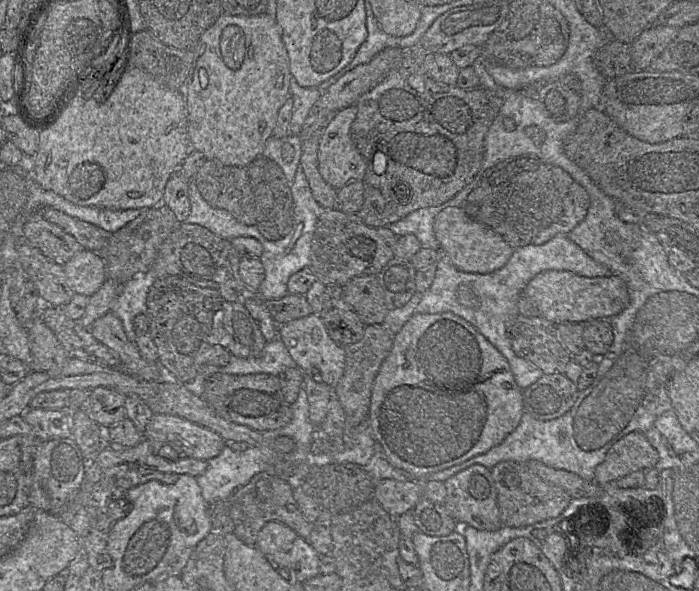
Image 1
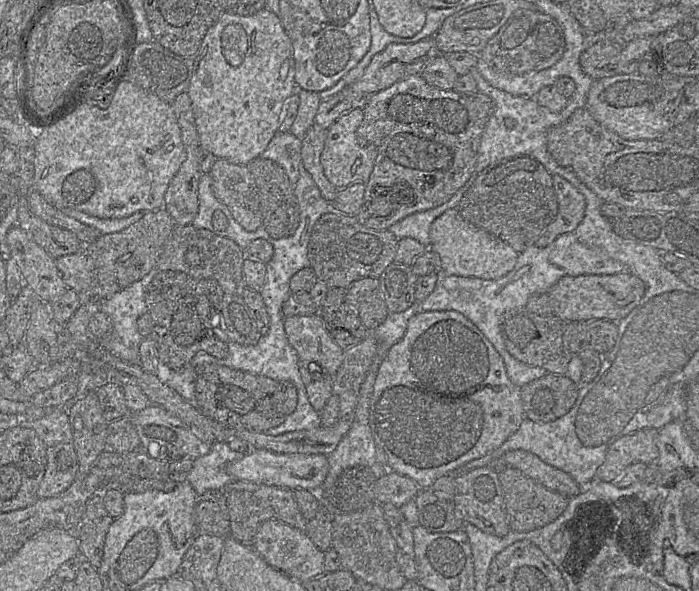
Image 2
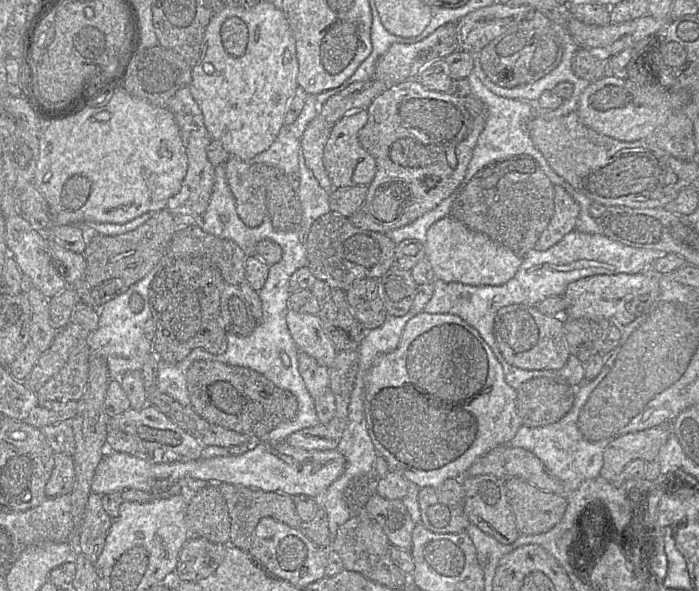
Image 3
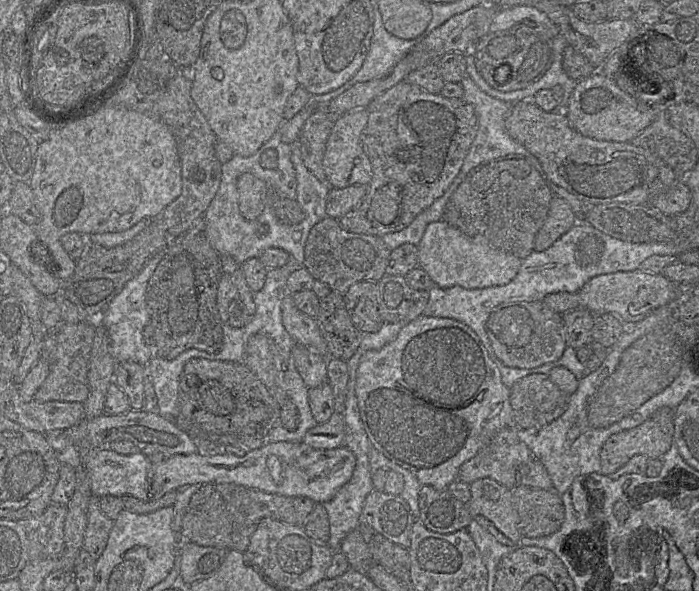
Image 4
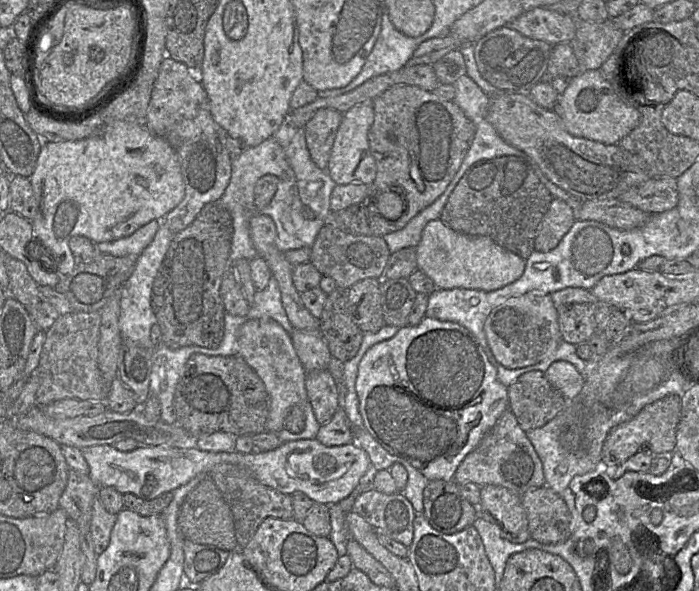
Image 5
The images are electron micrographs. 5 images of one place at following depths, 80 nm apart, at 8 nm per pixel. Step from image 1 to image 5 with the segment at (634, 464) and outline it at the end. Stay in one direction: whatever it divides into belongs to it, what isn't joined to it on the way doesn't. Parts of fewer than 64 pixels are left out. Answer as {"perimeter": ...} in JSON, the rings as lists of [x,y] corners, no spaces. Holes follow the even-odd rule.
{"perimeter":[[[668,395],[645,406],[638,415],[618,425],[608,434],[602,447],[602,466],[604,469],[617,469],[641,450],[649,450],[653,455],[672,454],[676,450],[681,416],[682,399],[678,395]]]}

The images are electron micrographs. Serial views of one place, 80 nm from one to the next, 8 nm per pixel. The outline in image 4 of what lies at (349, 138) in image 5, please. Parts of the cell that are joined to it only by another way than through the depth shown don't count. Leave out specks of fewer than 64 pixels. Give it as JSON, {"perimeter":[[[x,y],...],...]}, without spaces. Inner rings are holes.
{"perimeter":[[[367,108],[356,109],[335,118],[335,124],[326,144],[323,166],[330,188],[343,189],[352,185],[369,185],[373,178],[371,161],[364,152],[361,133],[369,119]]]}

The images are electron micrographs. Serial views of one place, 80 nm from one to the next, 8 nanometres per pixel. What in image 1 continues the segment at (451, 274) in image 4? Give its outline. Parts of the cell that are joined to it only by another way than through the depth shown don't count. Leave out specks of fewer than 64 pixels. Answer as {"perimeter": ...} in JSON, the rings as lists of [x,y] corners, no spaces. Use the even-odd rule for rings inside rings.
{"perimeter":[[[449,207],[434,221],[434,233],[440,244],[440,255],[446,256],[460,271],[490,274],[501,269],[510,259],[514,248],[488,226],[470,219],[462,207]]]}

